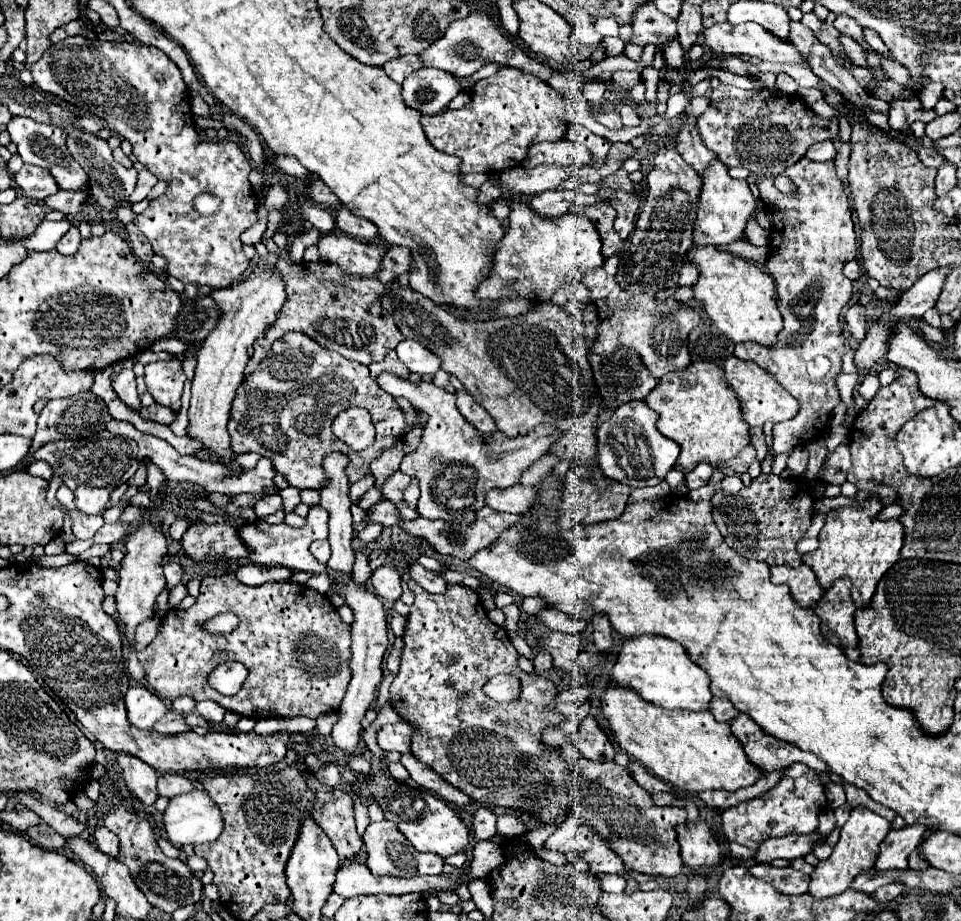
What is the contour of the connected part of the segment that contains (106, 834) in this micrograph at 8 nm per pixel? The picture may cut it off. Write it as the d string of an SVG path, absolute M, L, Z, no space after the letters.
M97 826L95 832L93 832L93 842L97 844L97 848L101 852L105 852L107 856L117 856L117 850L119 850L119 838L107 830L105 826Z

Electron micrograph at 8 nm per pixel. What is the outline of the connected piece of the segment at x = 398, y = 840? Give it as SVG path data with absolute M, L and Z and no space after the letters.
M389 820L371 822L363 834L363 842L365 842L365 850L369 854L367 866L375 874L409 878L409 876L419 876L419 874L441 874L441 870L443 870L443 858L441 856L417 852L409 844L409 840L399 832L399 828L395 828L395 824L391 824Z

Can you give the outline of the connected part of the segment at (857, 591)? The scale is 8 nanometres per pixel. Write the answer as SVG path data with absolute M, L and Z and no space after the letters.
M871 496L863 504L831 510L827 514L823 530L819 532L819 548L803 554L803 562L811 566L823 590L827 590L837 578L851 578L853 602L857 608L865 608L871 602L871 596L877 588L877 580L881 580L883 572L887 572L899 560L899 550L903 546L901 522L879 520L877 512L881 508L883 504L877 500L877 496Z

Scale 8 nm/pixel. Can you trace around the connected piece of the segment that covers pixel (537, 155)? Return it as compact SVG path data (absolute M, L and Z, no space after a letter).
M563 138L559 142L539 142L529 146L529 152L523 164L527 168L539 166L539 164L555 164L555 166L567 168L573 164L585 166L589 164L589 160L591 160L591 152L585 146Z

